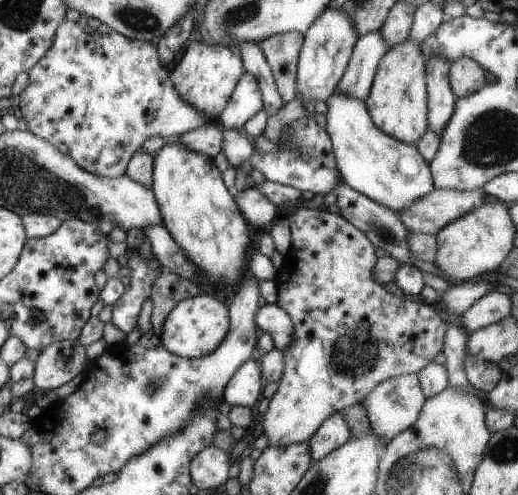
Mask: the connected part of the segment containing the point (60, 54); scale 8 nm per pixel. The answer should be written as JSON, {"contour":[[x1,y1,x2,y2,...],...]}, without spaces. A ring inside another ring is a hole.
{"contour":[[66,19,57,28,53,45,51,45,45,52,45,55,27,71,30,83,25,90,17,96,17,107,22,111,22,117,29,124,28,130,31,133,48,141,53,147,57,147,61,154,69,156,77,166,85,169,85,171,93,175,113,179,126,174,125,169,127,169,129,160,150,137,161,136,168,139,175,139,175,137,187,133,187,131,201,127,203,123,211,122,211,119,209,119,207,115,201,115,201,111,197,111,195,107,191,107,189,103,185,103,185,101,181,99,181,96,177,93,177,89,173,87,173,81,171,81,169,73,170,68,163,69,162,63,158,58,158,50,151,42,126,38,105,24,101,24,98,29,95,29,94,33,87,34,77,22]]}

